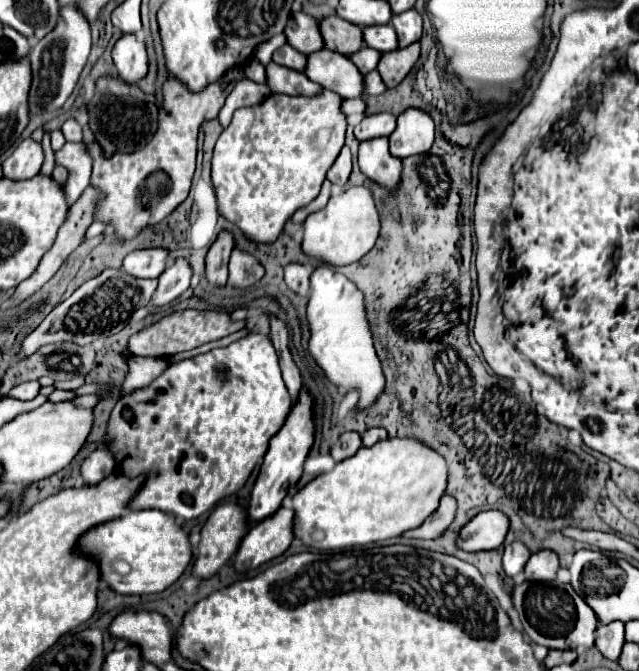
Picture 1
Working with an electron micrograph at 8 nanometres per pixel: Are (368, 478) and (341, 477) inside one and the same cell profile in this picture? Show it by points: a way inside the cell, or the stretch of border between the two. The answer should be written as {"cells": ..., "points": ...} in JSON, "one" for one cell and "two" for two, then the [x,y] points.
{"cells":"one","points":[[351,477]]}

